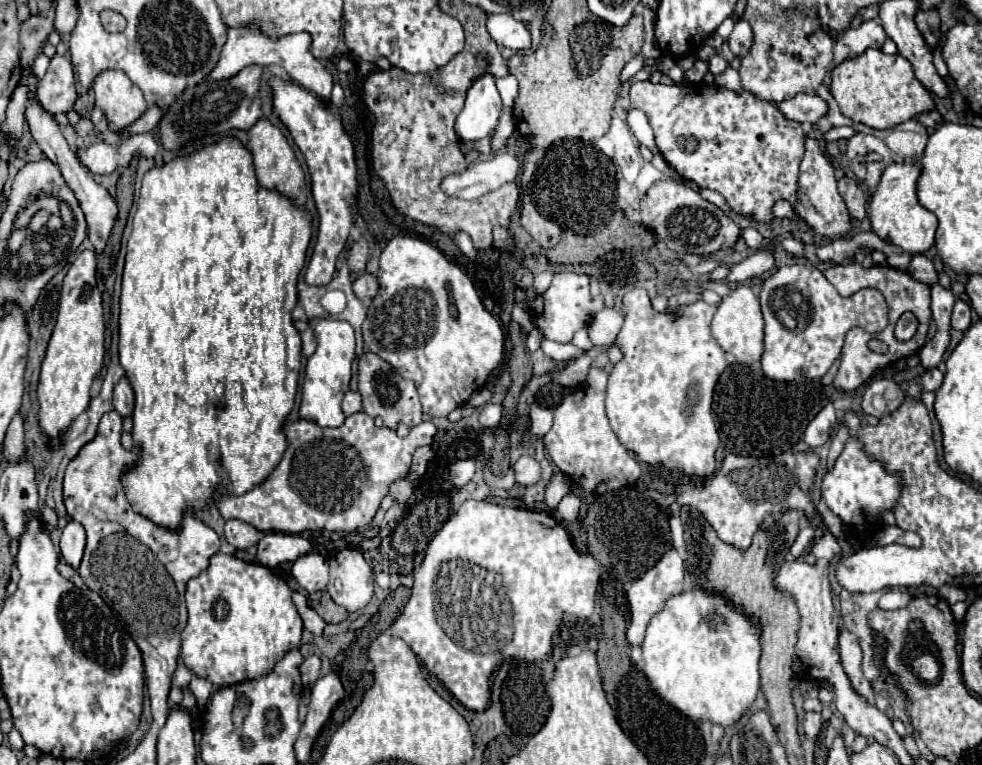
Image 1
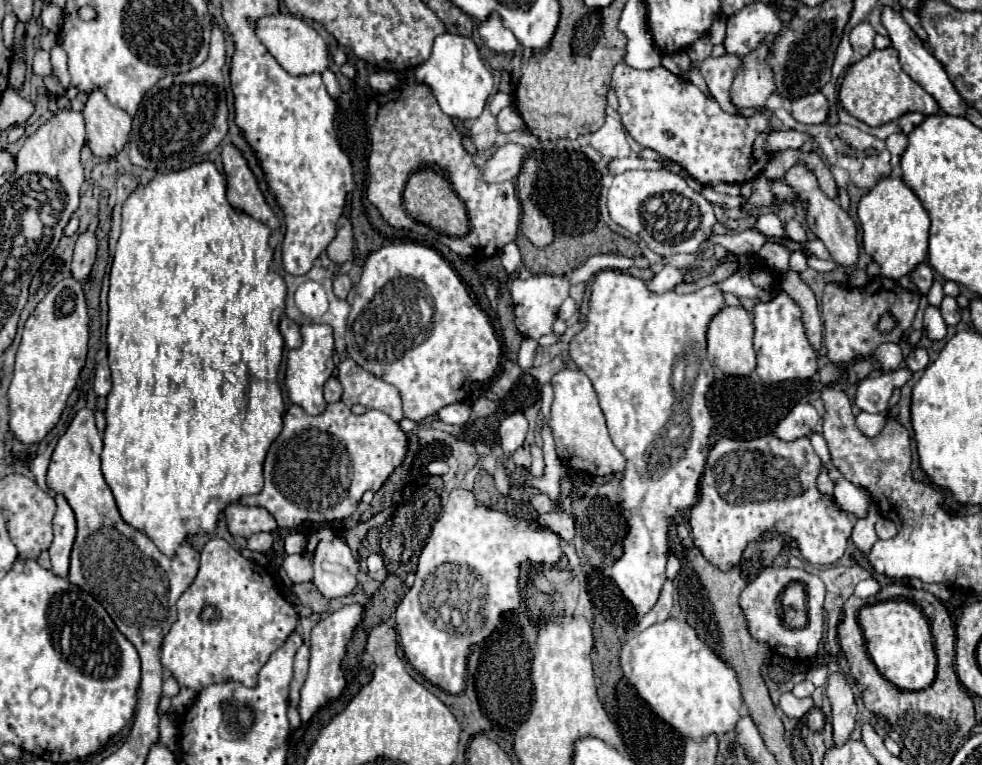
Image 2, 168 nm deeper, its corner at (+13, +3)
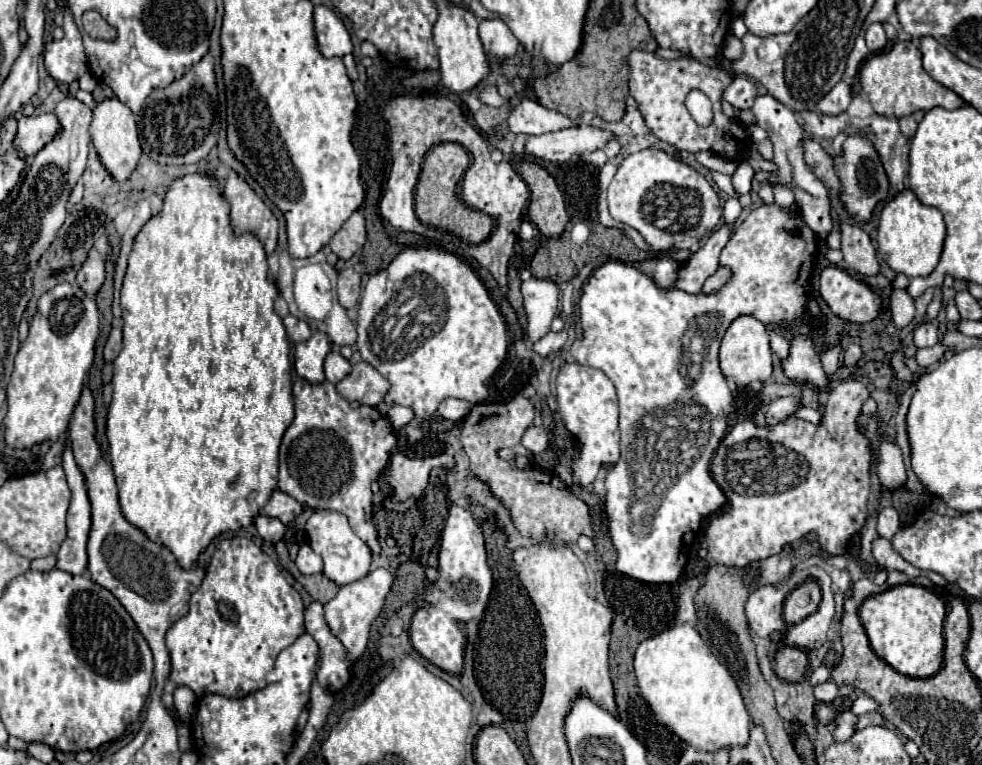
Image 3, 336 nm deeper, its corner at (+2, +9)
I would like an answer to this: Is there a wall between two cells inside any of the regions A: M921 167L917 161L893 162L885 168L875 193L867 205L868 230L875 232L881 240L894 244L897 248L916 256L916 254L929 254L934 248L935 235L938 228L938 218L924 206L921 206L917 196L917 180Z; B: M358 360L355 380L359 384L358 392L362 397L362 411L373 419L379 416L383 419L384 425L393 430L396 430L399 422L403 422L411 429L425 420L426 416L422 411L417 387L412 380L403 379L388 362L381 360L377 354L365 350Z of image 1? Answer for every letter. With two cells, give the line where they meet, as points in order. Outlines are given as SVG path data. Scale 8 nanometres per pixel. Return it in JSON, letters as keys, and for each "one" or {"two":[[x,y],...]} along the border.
{"A":"one","B":"one"}

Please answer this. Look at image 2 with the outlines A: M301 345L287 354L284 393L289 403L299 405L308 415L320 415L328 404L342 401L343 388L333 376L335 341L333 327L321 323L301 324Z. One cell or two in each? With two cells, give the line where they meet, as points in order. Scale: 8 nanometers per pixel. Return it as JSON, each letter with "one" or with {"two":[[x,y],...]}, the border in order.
{"A":{"two":[[332,376],[323,385],[323,398],[328,403]]}}

